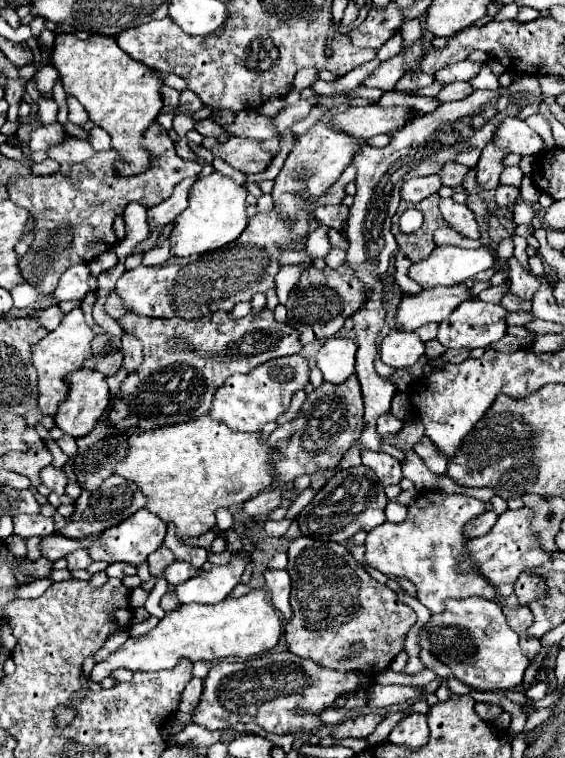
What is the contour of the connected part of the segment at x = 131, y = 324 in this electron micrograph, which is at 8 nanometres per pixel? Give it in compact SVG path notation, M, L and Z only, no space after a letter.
M264 307L260 315L234 319L226 311L212 311L202 319L152 319L144 315L126 315L118 321L124 331L134 333L144 345L144 361L132 371L108 413L110 427L150 431L166 425L178 425L210 411L214 391L234 373L250 373L260 363L300 353L298 331L290 323L280 323Z

